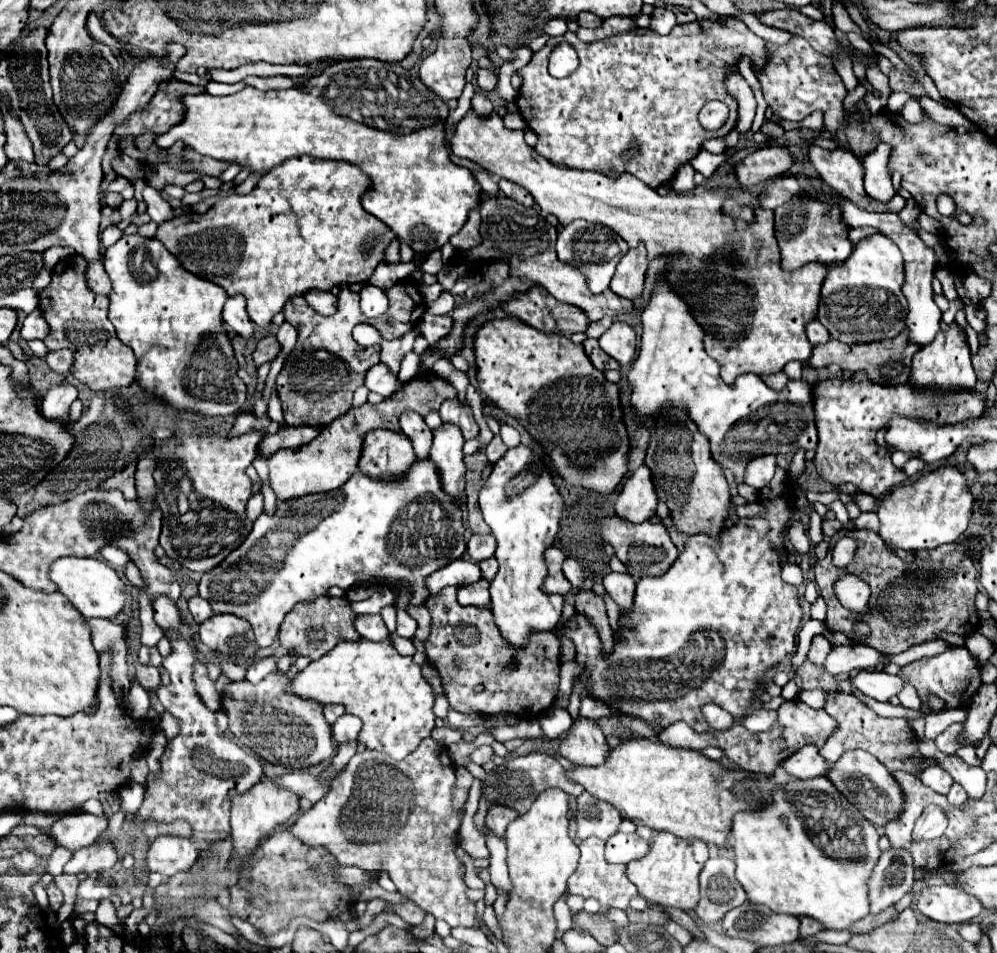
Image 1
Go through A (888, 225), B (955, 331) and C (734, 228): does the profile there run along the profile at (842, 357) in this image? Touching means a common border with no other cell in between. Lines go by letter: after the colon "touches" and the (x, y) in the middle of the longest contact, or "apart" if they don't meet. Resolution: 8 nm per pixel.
A: touches (908, 337)
B: touches (911, 363)
C: touches (811, 354)

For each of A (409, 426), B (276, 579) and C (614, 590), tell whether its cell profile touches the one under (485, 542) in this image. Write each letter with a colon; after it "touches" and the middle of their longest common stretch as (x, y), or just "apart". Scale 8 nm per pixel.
A: apart
B: touches (466, 545)
C: apart

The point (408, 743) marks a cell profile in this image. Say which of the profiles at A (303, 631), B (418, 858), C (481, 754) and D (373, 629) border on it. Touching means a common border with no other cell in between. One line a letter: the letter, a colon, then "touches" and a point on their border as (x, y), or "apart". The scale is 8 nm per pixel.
A: touches (335, 647)
B: touches (391, 756)
C: apart
D: touches (374, 640)

